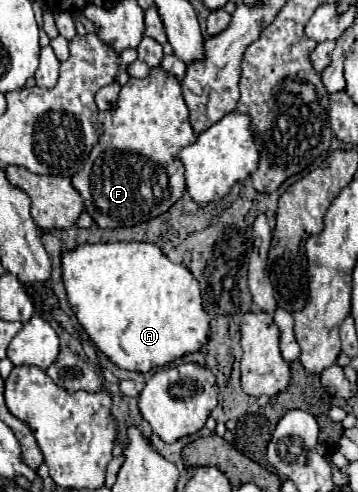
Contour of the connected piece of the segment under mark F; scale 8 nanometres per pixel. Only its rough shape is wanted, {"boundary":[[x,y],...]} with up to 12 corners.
{"boundary":[[162,67],[98,113],[72,177],[100,227],[138,225],[182,197],[196,141]]}

